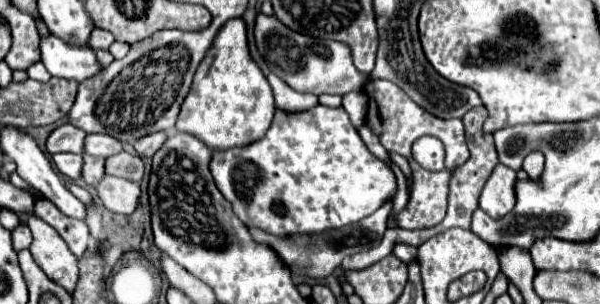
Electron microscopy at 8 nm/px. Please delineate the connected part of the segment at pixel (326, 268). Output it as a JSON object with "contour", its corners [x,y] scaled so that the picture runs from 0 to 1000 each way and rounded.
{"contour":[[[610,711],[607,724],[600,724],[593,737],[580,737],[573,750],[540,757],[537,770],[457,776],[457,770],[447,770],[433,750],[417,750],[417,770],[427,783],[427,796],[440,796],[440,803],[453,809],[463,829],[463,842],[473,855],[473,868],[483,875],[483,888],[490,901],[507,901],[517,914],[540,914],[547,901],[553,901],[570,868],[570,855],[577,842],[617,822],[633,803],[633,770],[630,770],[630,750],[623,757],[623,743],[620,743],[620,711]]]}

